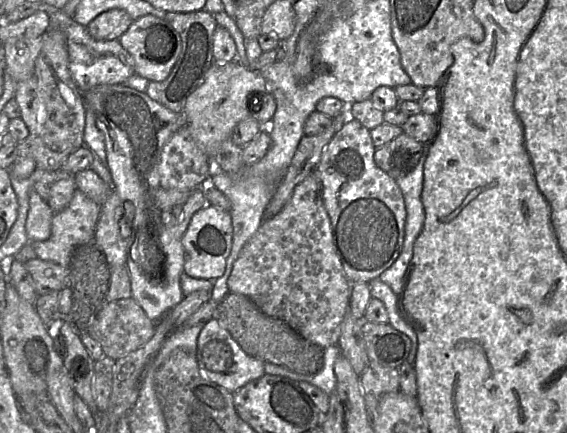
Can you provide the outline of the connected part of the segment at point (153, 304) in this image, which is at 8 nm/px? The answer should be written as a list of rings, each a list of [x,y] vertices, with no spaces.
[[[124,84],[98,85],[83,93],[83,99],[86,109],[93,111],[98,129],[104,135],[112,185],[122,201],[126,224],[130,226],[131,230],[127,245],[127,268],[130,274],[131,297],[141,306],[148,318],[156,323],[178,305],[184,297],[180,285],[180,276],[184,272],[184,249],[181,240],[192,216],[206,205],[203,188],[193,189],[183,204],[181,222],[173,227],[167,227],[162,223],[162,210],[155,203],[155,193],[158,188],[161,188],[159,164],[163,147],[176,130],[186,125],[186,118],[183,111],[173,112],[153,100],[146,92],[137,91]]]

